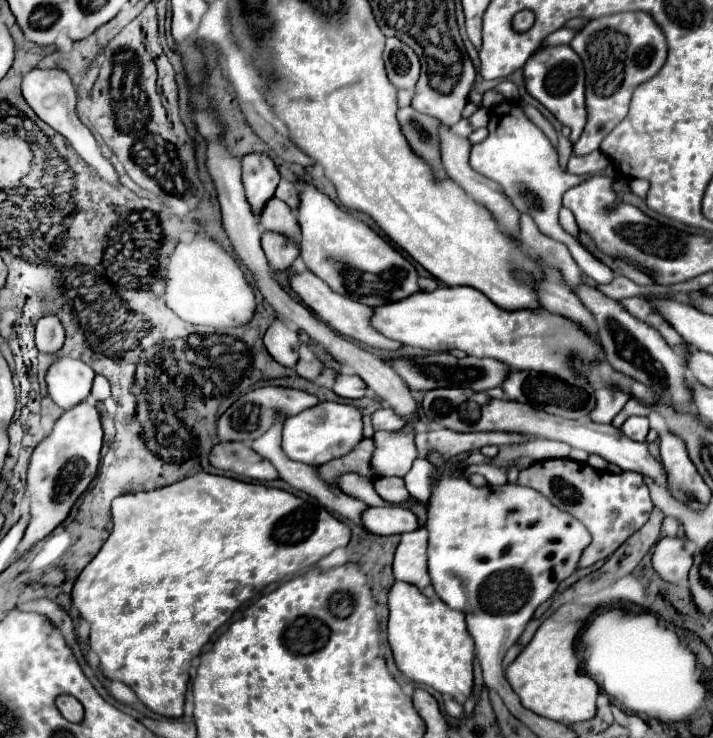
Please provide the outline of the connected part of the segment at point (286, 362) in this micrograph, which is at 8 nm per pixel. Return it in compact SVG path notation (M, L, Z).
M276 318L274 322L270 322L270 328L264 332L264 344L270 356L278 364L288 368L296 366L300 338L298 338L298 332L288 328L282 318Z

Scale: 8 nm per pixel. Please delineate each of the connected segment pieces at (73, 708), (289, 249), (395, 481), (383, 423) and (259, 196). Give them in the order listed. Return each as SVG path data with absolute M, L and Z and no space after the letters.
M58 696L56 706L58 706L60 714L70 722L80 722L80 718L84 716L84 708L74 696Z
M264 232L262 234L262 250L268 258L268 264L272 270L284 272L292 266L292 262L296 260L296 256L300 254L298 244L294 244L292 240L288 240L282 234L272 234L272 232Z
M380 478L374 482L374 488L386 502L404 502L410 498L402 478Z
M390 408L376 410L372 414L372 424L374 424L374 430L388 430L388 432L398 432L406 426L402 416L394 416L394 412L390 412Z
M248 154L242 160L242 182L252 212L262 214L262 208L266 208L266 200L274 198L280 174L268 156Z

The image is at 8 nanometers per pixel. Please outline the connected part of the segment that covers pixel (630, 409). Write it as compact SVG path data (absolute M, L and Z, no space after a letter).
M628 400L626 406L620 410L620 414L612 420L612 426L620 428L626 418L630 418L630 416L648 416L648 414L650 414L650 408L646 408L644 404L638 404L638 400Z

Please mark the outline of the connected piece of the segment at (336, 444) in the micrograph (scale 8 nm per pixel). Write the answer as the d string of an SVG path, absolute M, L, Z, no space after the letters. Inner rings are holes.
M320 402L296 416L286 418L282 430L282 450L290 460L320 466L352 452L354 446L364 440L362 426L362 412L356 406L340 402Z

